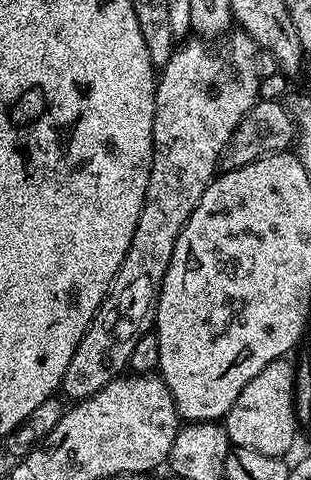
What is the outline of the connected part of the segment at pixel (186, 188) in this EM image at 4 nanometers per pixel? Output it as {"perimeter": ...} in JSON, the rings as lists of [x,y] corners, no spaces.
{"perimeter":[[[234,31],[217,44],[206,39],[187,40],[175,48],[170,62],[161,66],[154,90],[154,162],[150,168],[144,207],[140,211],[140,219],[136,223],[128,255],[124,263],[120,263],[120,271],[116,271],[114,281],[106,293],[106,298],[102,300],[102,306],[96,311],[84,339],[80,339],[72,355],[72,363],[68,363],[68,371],[64,371],[60,393],[67,402],[83,401],[119,376],[129,366],[132,351],[136,351],[136,343],[140,343],[142,336],[151,332],[152,318],[176,239],[184,223],[188,223],[196,203],[200,203],[200,195],[204,195],[204,191],[219,172],[222,152],[232,139],[235,127],[241,123],[247,111],[260,100],[260,78],[256,69],[258,51],[259,48],[251,37],[243,31]]]}

